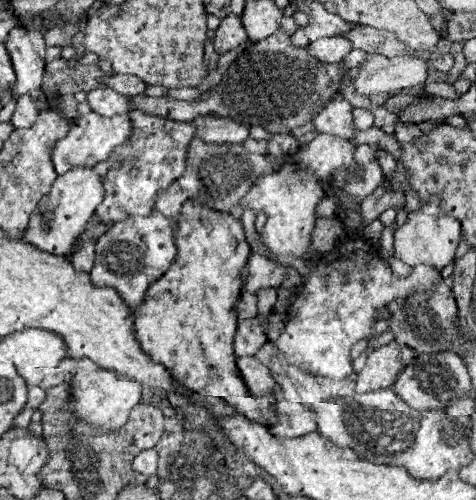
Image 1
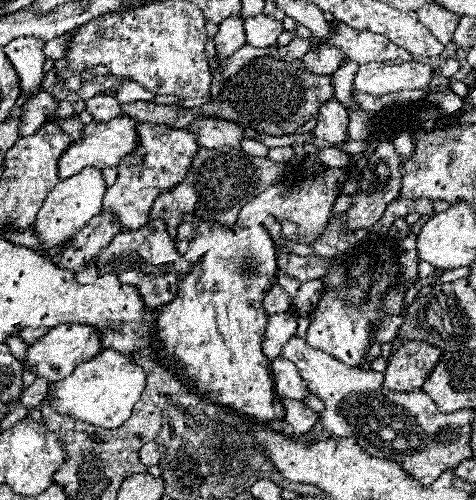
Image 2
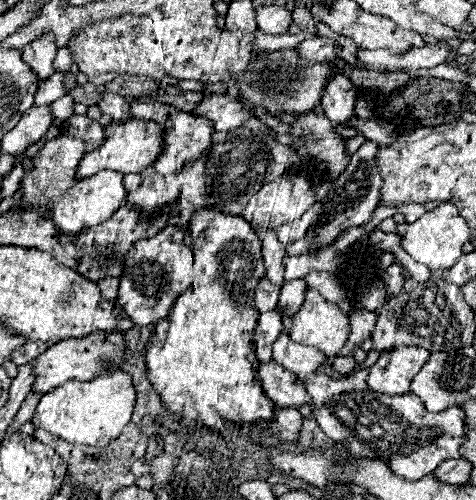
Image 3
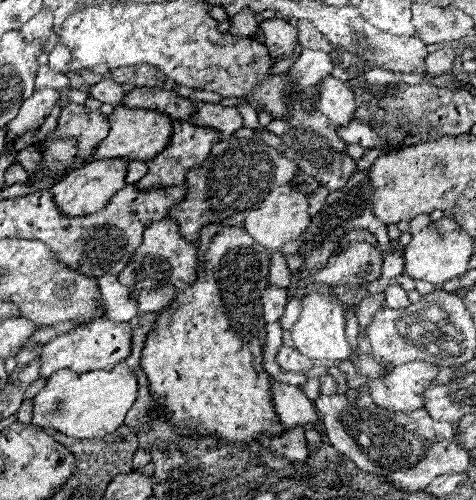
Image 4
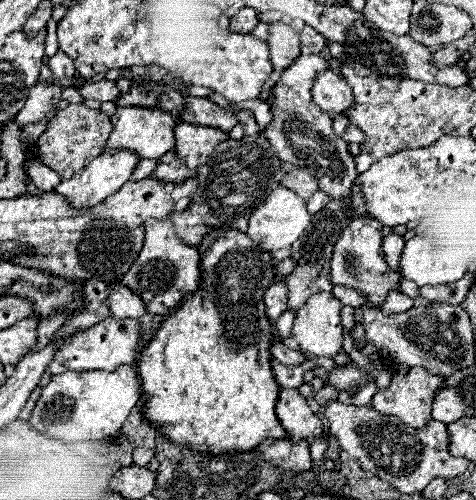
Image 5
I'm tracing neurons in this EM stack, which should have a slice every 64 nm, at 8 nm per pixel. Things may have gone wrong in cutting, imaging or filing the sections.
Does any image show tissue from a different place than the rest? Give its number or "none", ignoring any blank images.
none

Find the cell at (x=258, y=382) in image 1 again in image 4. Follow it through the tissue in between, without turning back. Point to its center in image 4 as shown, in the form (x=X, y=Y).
(x=295, y=410)

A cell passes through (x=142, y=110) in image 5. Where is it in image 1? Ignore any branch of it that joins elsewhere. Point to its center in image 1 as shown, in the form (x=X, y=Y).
(x=94, y=139)

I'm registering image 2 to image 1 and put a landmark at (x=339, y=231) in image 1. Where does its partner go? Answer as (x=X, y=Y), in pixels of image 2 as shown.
(x=363, y=226)

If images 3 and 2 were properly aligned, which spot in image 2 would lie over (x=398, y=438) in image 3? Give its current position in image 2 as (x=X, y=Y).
(x=412, y=442)

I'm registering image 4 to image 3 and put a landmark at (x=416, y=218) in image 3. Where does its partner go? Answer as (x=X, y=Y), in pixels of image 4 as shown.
(x=418, y=228)

